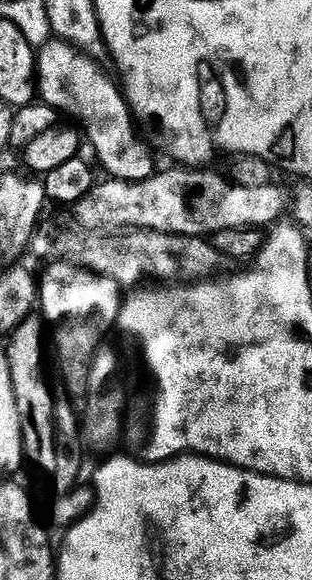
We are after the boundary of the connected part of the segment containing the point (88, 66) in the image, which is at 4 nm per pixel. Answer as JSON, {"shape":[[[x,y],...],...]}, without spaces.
{"shape":[[[60,37],[51,38],[36,52],[36,94],[46,103],[46,108],[74,115],[89,130],[88,146],[89,143],[93,146],[98,161],[105,166],[106,176],[128,183],[150,179],[155,173],[153,151],[137,132],[138,124],[125,102],[122,88],[114,80],[113,84],[95,63],[72,43]]]}

